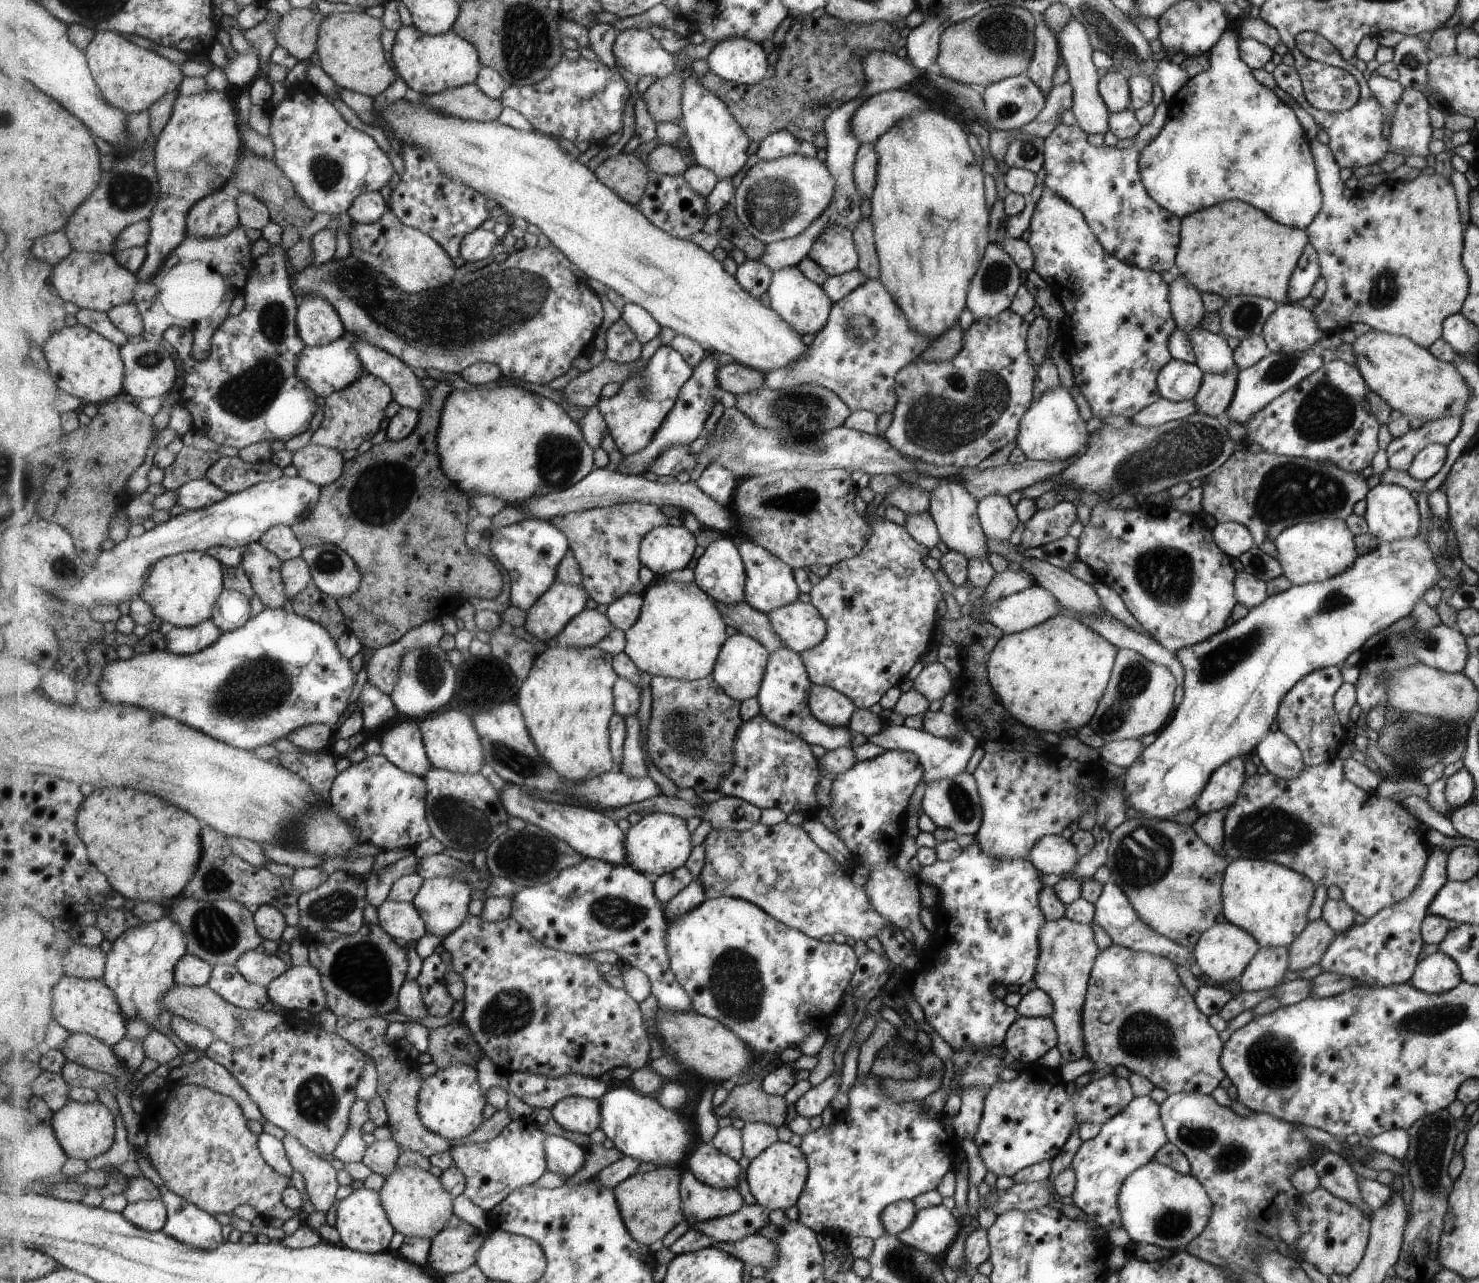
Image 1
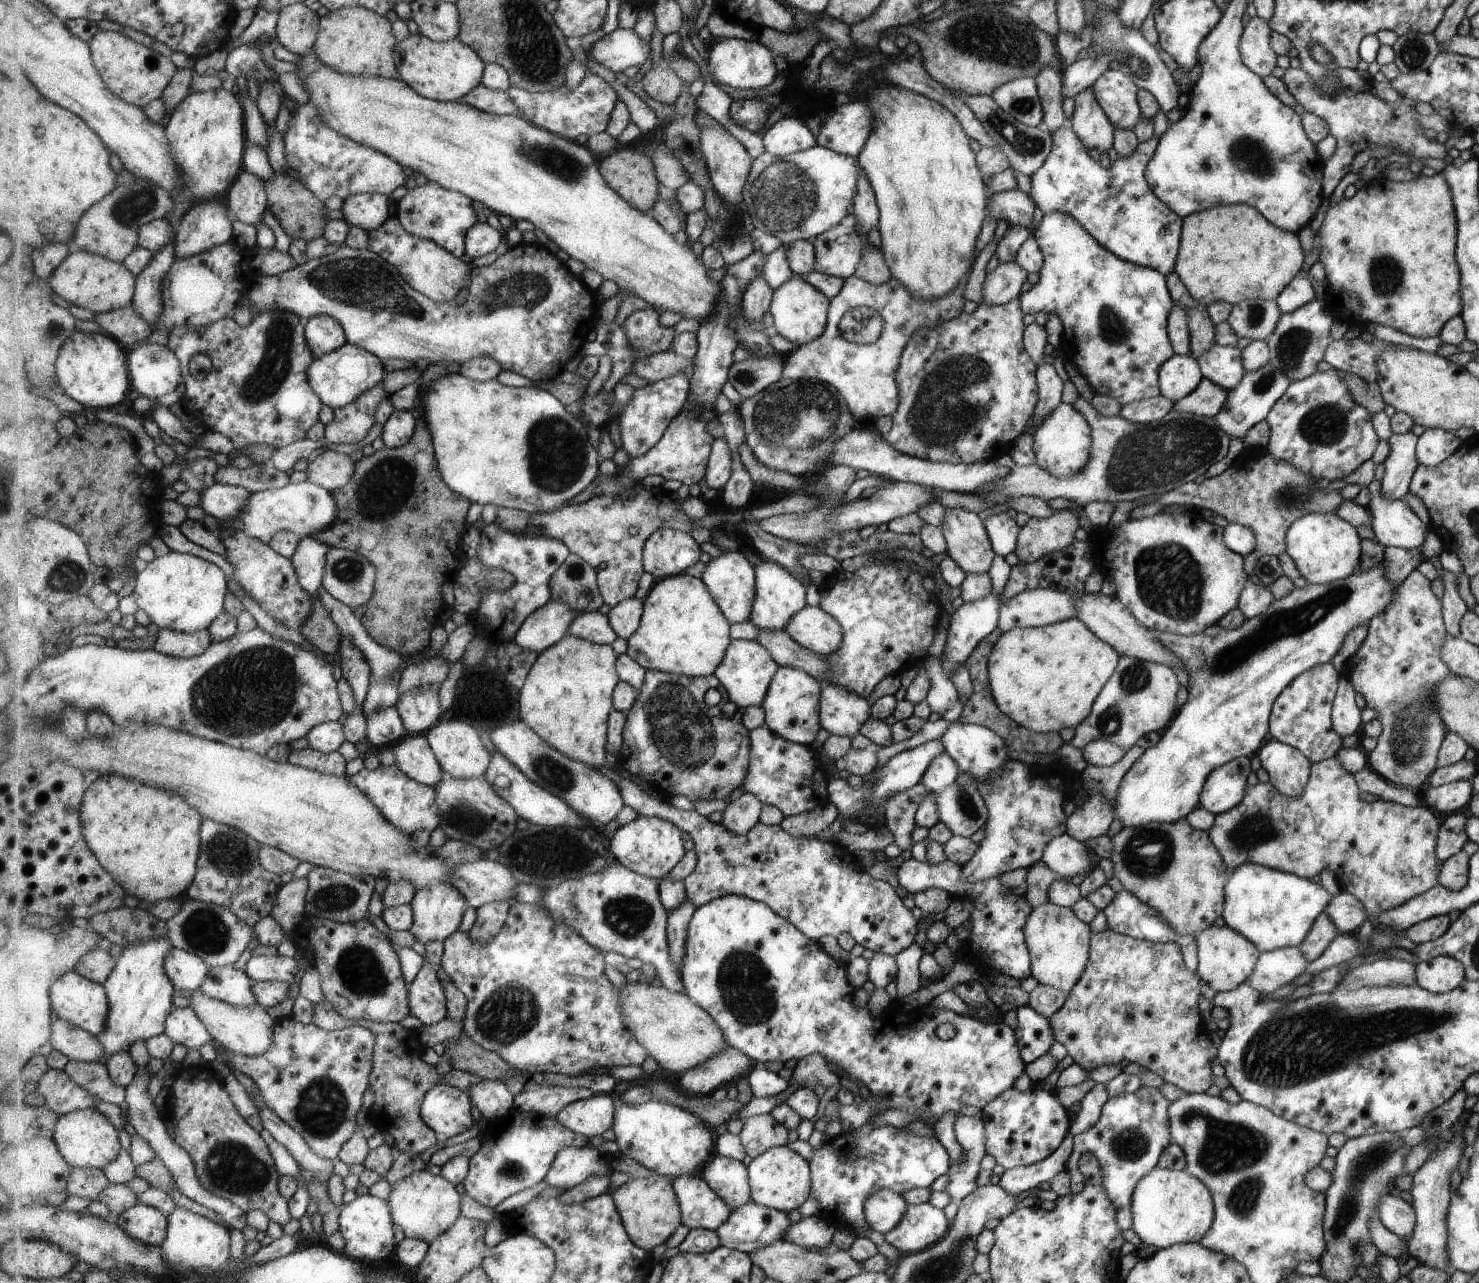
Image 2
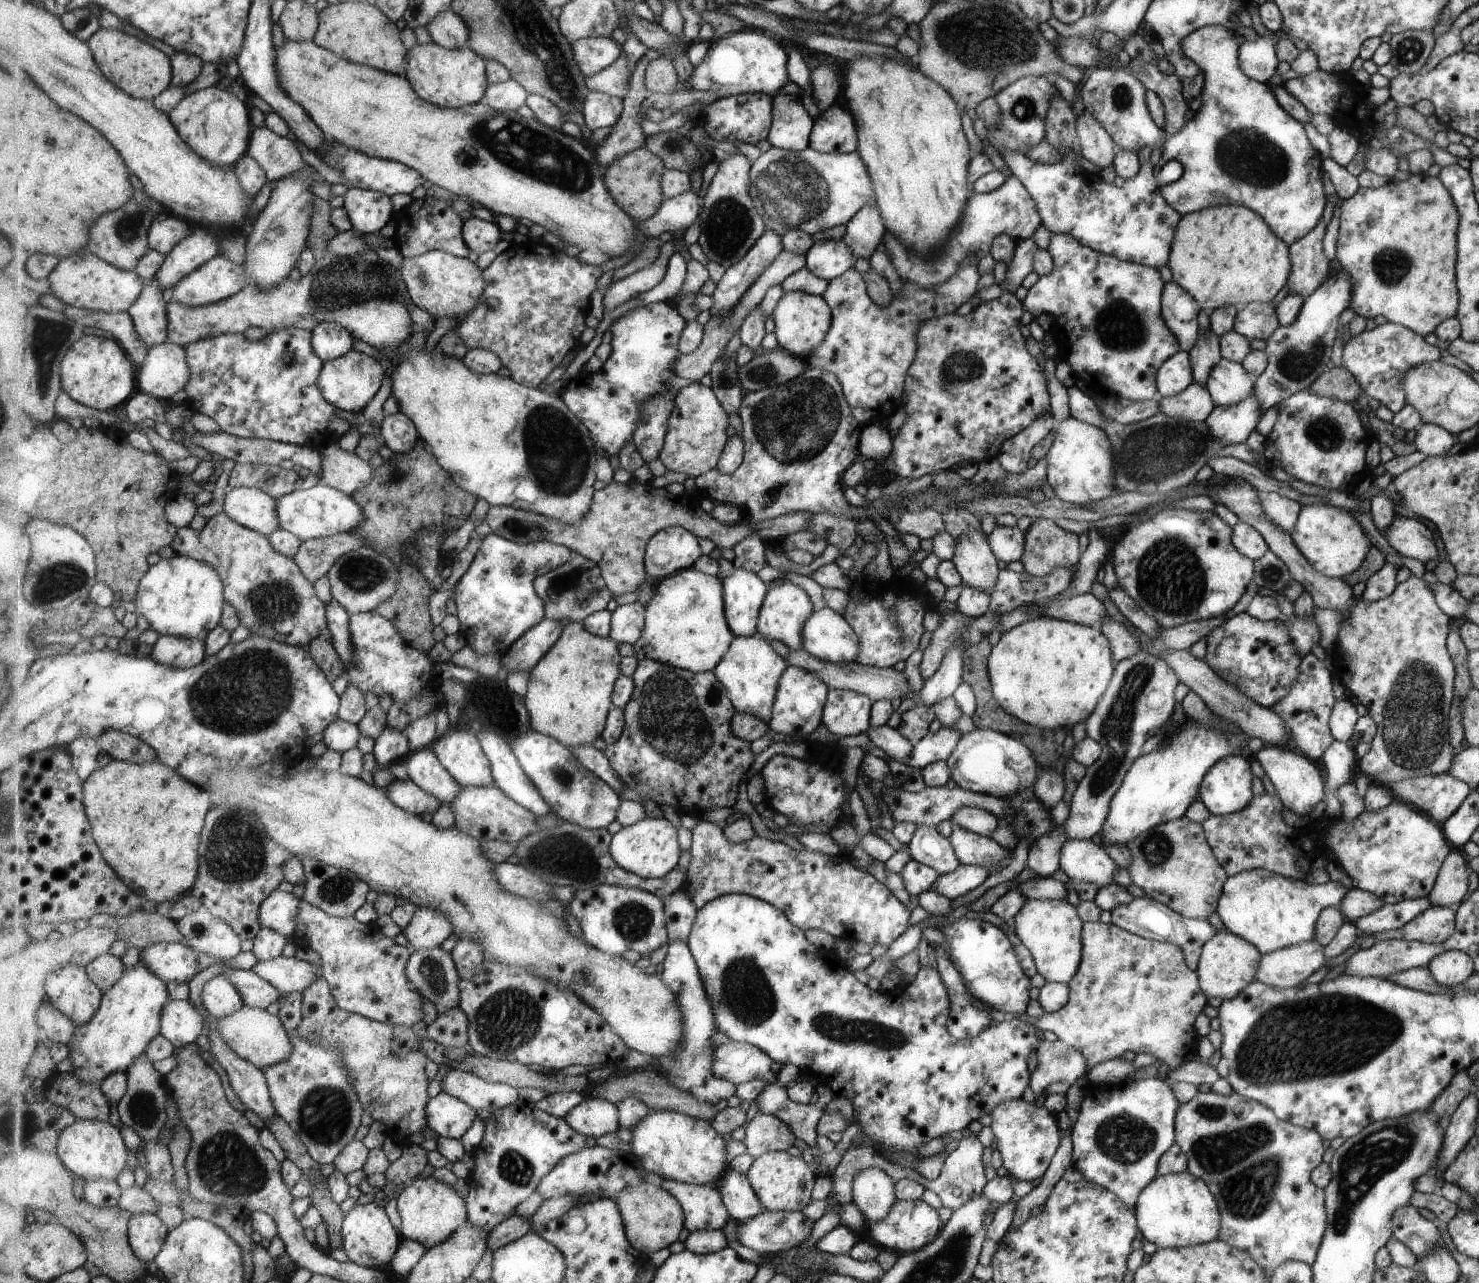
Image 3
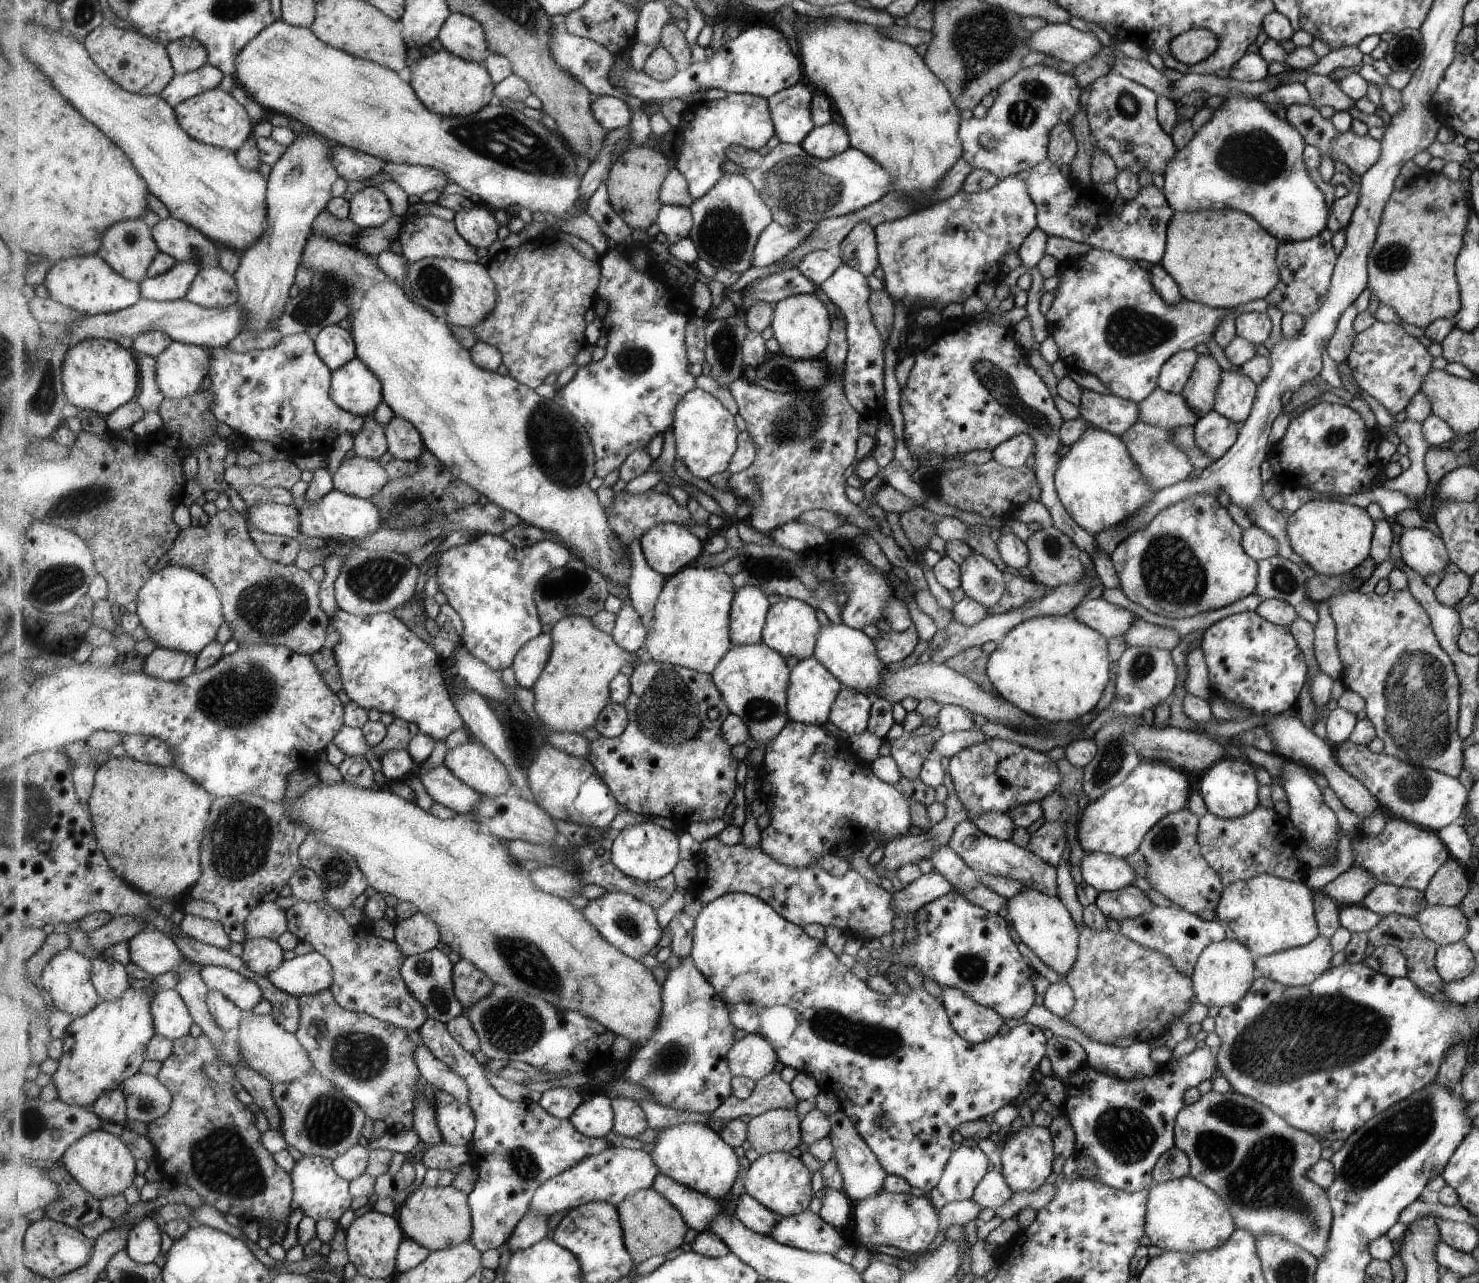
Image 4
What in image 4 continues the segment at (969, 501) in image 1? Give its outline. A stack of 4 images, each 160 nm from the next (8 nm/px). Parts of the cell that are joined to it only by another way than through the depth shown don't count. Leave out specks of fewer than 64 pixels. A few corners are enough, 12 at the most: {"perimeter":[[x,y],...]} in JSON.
{"perimeter":[[979,553],[961,564],[965,597],[991,608],[1005,591],[1002,572]]}

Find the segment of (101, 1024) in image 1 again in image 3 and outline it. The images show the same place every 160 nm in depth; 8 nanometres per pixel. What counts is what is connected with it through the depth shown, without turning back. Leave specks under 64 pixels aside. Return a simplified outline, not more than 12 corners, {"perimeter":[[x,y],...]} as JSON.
{"perimeter":[[86,967],[55,969],[47,1000],[77,1027],[95,1016],[104,993]]}

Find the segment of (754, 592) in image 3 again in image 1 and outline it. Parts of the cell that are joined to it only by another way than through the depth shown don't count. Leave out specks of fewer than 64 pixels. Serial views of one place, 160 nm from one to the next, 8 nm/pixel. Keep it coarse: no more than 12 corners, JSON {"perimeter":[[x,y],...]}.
{"perimeter":[[721,537],[705,548],[695,582],[716,602],[746,600],[739,546]]}

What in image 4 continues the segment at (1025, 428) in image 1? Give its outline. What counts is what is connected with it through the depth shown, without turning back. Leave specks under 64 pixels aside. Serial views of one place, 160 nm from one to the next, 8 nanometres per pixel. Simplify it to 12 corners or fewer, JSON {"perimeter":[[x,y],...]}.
{"perimeter":[[1088,426],[1054,482],[1090,535],[1156,494],[1118,436]]}

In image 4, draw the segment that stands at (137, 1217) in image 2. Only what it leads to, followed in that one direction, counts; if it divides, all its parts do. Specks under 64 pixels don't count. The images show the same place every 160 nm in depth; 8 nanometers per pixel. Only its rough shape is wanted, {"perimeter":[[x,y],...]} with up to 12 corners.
{"perimeter":[[155,1218],[131,1229],[126,1251],[144,1265],[161,1262],[163,1237]]}

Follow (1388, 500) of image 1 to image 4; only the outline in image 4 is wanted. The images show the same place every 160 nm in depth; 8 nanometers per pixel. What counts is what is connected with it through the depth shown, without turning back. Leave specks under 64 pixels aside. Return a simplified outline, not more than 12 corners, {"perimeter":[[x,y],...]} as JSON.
{"perimeter":[[1424,527],[1407,529],[1400,560],[1420,577],[1440,577],[1449,561],[1443,540]]}

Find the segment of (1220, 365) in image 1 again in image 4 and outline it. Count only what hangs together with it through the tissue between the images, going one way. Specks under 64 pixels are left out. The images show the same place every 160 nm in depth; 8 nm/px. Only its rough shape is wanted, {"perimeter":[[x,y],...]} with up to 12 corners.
{"perimeter":[[1220,372],[1212,409],[1238,425],[1247,418],[1256,384]]}

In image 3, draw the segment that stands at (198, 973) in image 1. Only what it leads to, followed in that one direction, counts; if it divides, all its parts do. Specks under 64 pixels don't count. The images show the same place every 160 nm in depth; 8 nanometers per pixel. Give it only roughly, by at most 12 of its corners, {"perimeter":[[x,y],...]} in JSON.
{"perimeter":[[182,942],[149,944],[139,958],[166,983],[188,984],[199,950]]}

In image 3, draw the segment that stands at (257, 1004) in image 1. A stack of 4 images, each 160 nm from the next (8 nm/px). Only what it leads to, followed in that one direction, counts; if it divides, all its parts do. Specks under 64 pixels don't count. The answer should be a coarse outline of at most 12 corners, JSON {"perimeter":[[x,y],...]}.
{"perimeter":[[223,974],[206,982],[201,999],[218,1020],[246,1005]]}

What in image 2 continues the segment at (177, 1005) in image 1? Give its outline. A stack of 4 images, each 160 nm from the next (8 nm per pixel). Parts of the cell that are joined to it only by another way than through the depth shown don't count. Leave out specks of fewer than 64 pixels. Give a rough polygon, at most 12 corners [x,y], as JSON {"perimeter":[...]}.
{"perimeter":[[191,992],[191,1006],[215,1040],[257,1057],[273,1044],[277,1020]]}

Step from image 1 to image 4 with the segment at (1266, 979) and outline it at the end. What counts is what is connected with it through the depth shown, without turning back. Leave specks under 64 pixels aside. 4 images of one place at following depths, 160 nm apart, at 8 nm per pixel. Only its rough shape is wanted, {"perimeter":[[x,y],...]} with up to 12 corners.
{"perimeter":[[1330,940],[1256,956],[1255,973],[1308,985],[1332,967]]}

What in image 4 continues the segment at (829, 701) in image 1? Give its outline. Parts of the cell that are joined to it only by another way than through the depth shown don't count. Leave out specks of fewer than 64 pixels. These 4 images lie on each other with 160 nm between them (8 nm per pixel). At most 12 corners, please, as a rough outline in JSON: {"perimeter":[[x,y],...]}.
{"perimeter":[[841,688],[827,721],[848,735],[867,728],[872,700]]}

